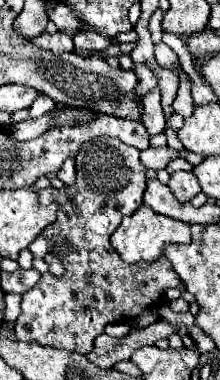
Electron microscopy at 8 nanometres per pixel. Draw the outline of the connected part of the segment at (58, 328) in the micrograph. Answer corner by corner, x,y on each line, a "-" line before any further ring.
98,137
80,147
76,155
76,185
62,189
40,189
38,203
58,203
58,217
52,225
48,225
40,235
48,241
54,241
50,253
56,255
64,265
64,275
54,277
52,273
44,273
34,289
22,295
22,315
16,319
16,339
26,343
40,343
42,347
66,349
72,353
88,355
92,351
94,339
102,335
108,323
124,323
136,319
148,307
158,307
166,303
164,291
180,285
180,277
176,275
172,263
162,257
152,265
128,265
124,263
110,245
110,235
120,225
122,217
132,215
142,205
142,193
146,187
146,169
140,163
140,151
136,147
124,145
114,137

